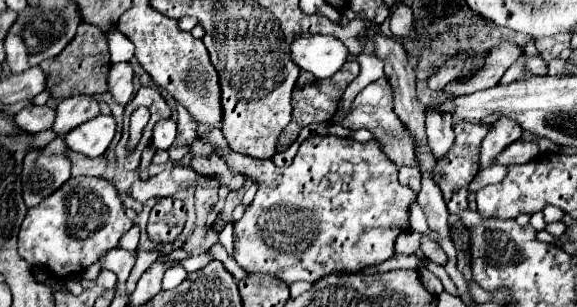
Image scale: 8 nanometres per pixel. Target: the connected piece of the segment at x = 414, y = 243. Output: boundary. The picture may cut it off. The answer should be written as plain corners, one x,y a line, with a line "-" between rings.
405,231
397,239
395,251
401,255
415,255
419,251
419,247
421,247
421,235
415,231

